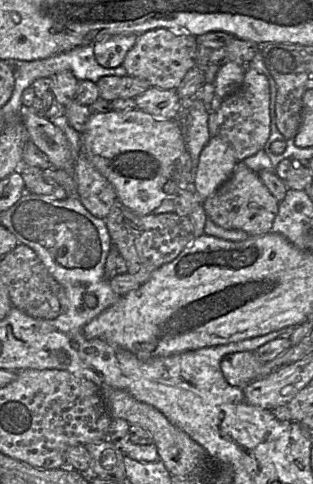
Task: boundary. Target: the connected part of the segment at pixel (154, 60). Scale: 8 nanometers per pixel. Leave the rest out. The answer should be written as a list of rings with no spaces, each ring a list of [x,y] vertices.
[[[158,28],[139,35],[123,62],[126,74],[147,80],[151,87],[177,89],[186,73],[197,64],[197,36]]]

